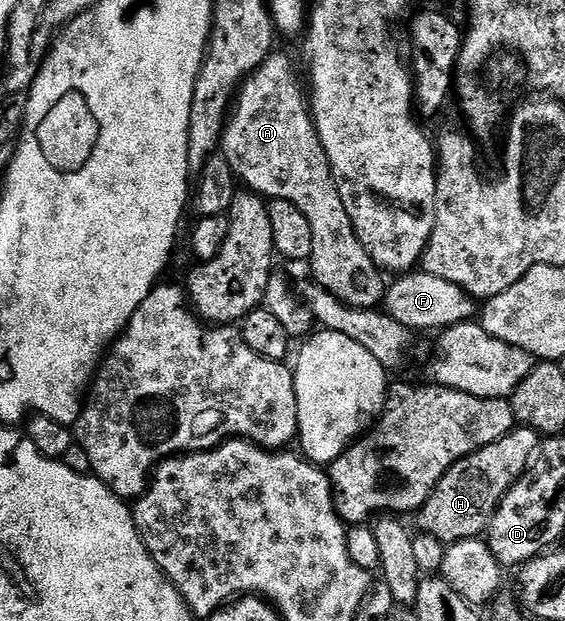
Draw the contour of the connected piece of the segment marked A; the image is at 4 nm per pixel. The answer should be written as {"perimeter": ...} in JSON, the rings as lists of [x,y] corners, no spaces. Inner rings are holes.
{"perimeter":[[[281,50],[271,52],[266,61],[254,69],[237,89],[232,111],[222,130],[220,155],[227,160],[233,175],[241,183],[242,180],[246,183],[243,185],[249,191],[270,200],[285,198],[292,202],[292,206],[296,206],[296,210],[300,210],[300,214],[304,214],[308,226],[312,228],[312,254],[308,267],[314,271],[313,279],[323,290],[332,293],[341,304],[349,304],[352,308],[377,309],[383,303],[383,273],[354,233],[348,210],[344,210],[344,202],[330,173],[328,154],[324,154],[324,146],[314,129],[307,93],[303,85],[302,88],[298,85],[293,62]]]}

